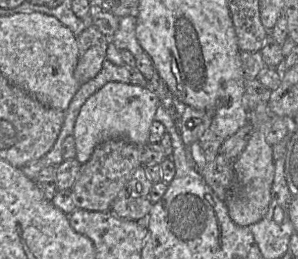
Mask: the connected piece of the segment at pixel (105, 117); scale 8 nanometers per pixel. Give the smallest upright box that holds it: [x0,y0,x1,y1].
[72,82,161,164]

